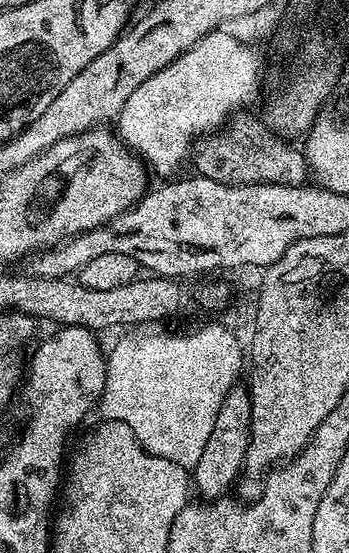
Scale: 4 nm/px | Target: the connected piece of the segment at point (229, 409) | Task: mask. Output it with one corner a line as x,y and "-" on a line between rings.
236,384
221,400
221,409
217,412
217,421
213,424
213,433
209,435
209,444
201,452
193,471
193,486
200,490
207,500
222,498
227,490
238,483
243,472
245,452
251,439
251,392
246,385

